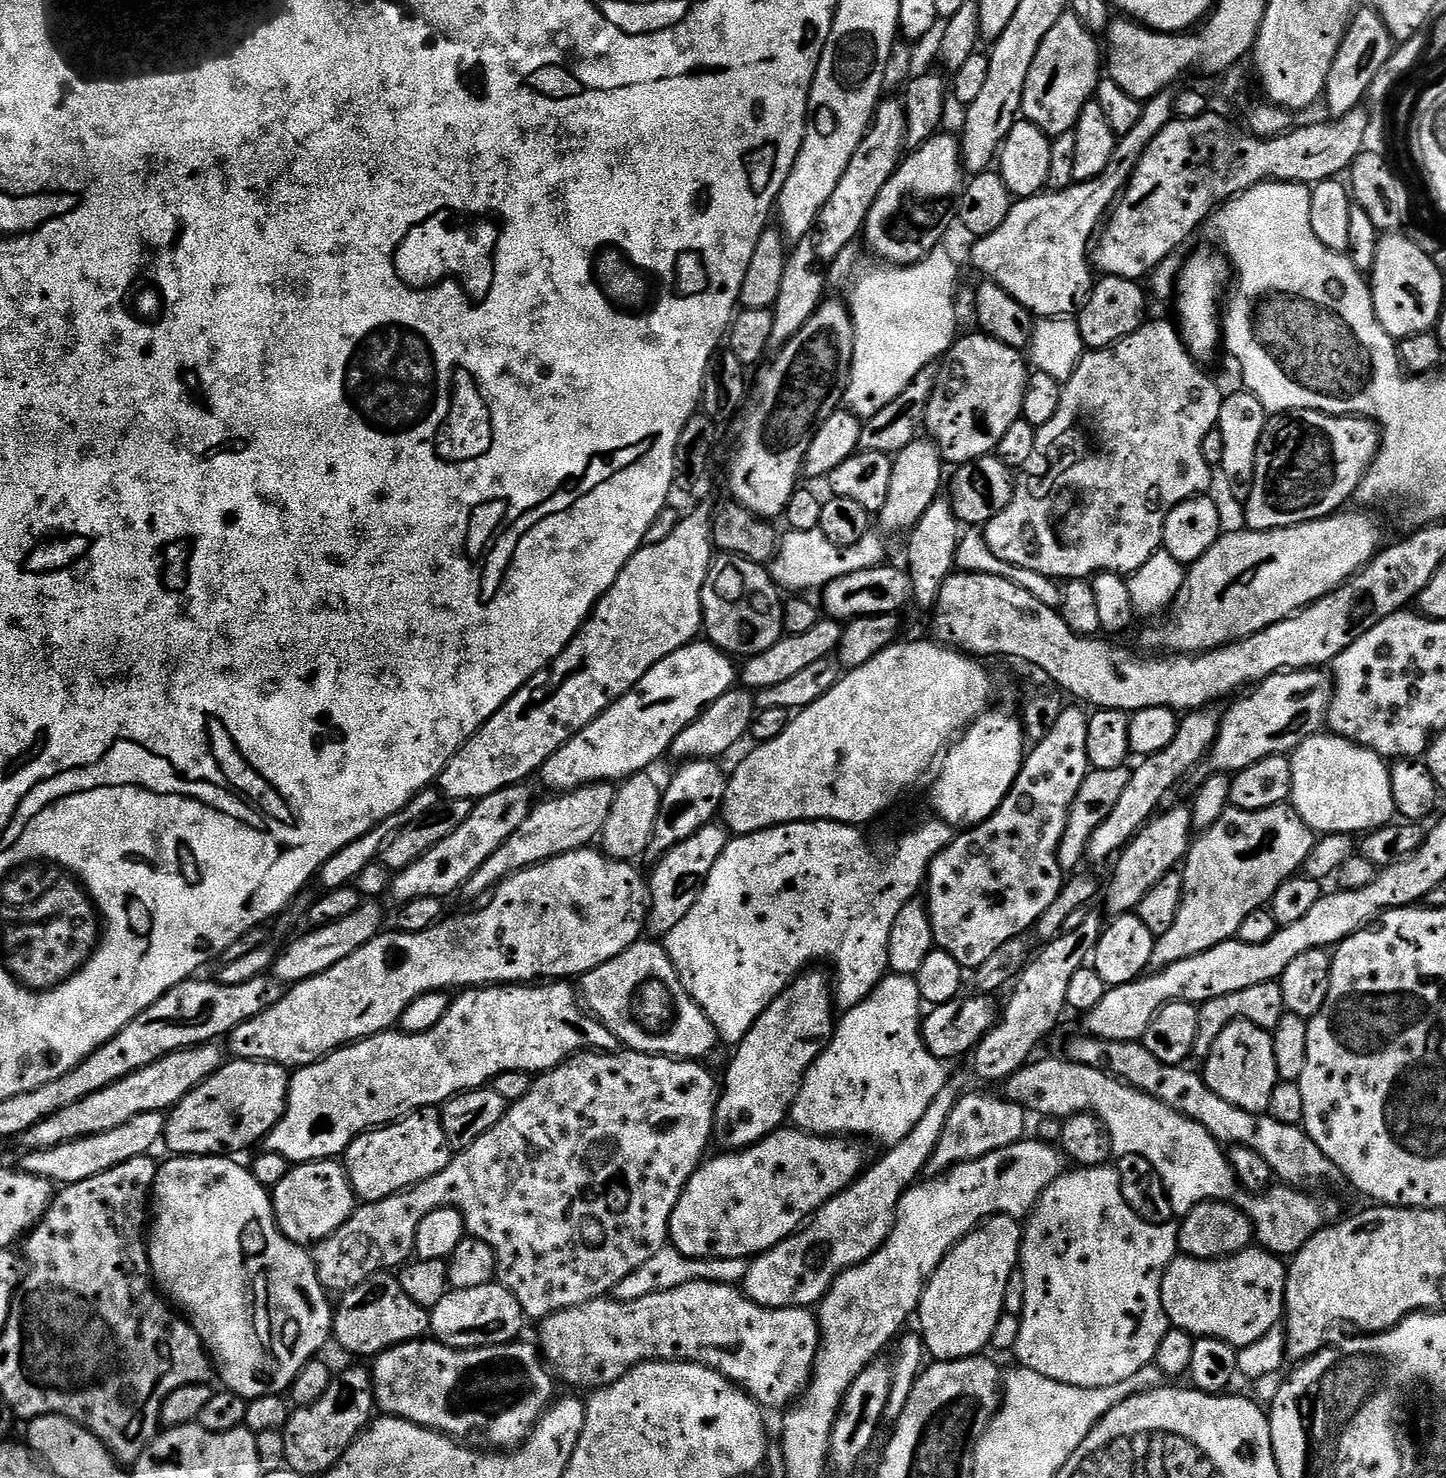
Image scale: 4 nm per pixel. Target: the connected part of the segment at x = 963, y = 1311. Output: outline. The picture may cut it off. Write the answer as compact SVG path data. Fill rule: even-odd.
M993 1216L973 1232L963 1236L948 1251L938 1270L934 1270L934 1274L928 1278L918 1309L918 1332L923 1339L927 1355L933 1361L965 1360L968 1356L981 1355L991 1345L994 1326L998 1326L998 1318L1005 1315L1006 1284L1010 1274L1018 1268L1021 1239L1021 1225L1013 1217Z

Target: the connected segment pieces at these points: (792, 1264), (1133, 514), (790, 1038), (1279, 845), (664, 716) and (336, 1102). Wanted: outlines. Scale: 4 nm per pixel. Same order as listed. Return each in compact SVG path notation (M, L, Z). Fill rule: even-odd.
M949 1075L934 1102L930 1102L930 1110L922 1114L918 1126L914 1126L902 1142L891 1145L873 1168L871 1165L847 1190L823 1204L814 1219L805 1223L799 1232L755 1257L742 1281L744 1295L763 1308L811 1309L819 1305L832 1283L847 1268L857 1268L870 1259L892 1231L896 1207L904 1193L921 1179L920 1171L923 1173L927 1169L942 1138L942 1130L946 1130L946 1118L950 1118L967 1084L966 1077Z
M1149 319L1137 332L1130 334L1125 340L1119 340L1112 347L1085 351L1074 374L1069 380L1063 381L1058 411L1054 413L1054 418L1050 418L1050 422L1036 430L1034 454L1030 454L1030 462L1026 462L1026 466L1019 469L1015 477L1016 485L1010 498L1010 506L1006 506L1006 510L1002 510L988 524L983 525L982 535L987 551L992 556L996 555L995 559L1001 565L1011 566L1016 570L1021 568L1036 576L1049 576L1052 580L1060 580L1059 582L1088 580L1102 572L1116 572L1127 578L1146 566L1152 555L1161 551L1164 527L1170 510L1174 510L1184 500L1207 493L1212 484L1214 472L1209 468L1206 458L1202 458L1202 442L1206 434L1210 434L1210 430L1220 423L1220 407L1224 396L1219 386L1212 381L1211 374L1204 372L1204 368L1205 365L1188 351L1179 327L1168 320Z
M808 970L803 974L795 977L792 983L787 988L783 988L777 997L773 998L772 1002L765 1009L765 1012L757 1018L757 1021L750 1026L750 1030L742 1038L740 1044L735 1045L732 1056L732 1061L728 1064L728 1073L725 1074L724 1080L722 1076L722 1087L718 1092L718 1099L716 1102L716 1118L714 1121L714 1140L715 1143L721 1144L721 1149L724 1150L739 1150L748 1148L752 1144L757 1144L762 1138L766 1138L771 1132L777 1131L789 1119L792 1102L796 1099L796 1092L800 1089L800 1083L804 1080L804 1075L808 1073L808 1067L819 1058L820 1053L828 1047L828 1041L834 1035L834 1029L837 1027L838 1020L834 1015L832 1017L832 1008L834 1009L834 988L828 980L820 972L812 972L816 970Z
M1288 804L1270 806L1266 810L1254 810L1253 812L1243 812L1240 808L1229 807L1220 815L1218 822L1214 822L1214 826L1210 826L1208 829L1201 831L1199 835L1191 841L1188 855L1182 865L1184 885L1182 886L1182 892L1180 894L1178 912L1174 918L1174 922L1170 926L1170 930L1166 930L1166 934L1162 934L1158 937L1154 950L1152 951L1152 957L1148 963L1149 969L1159 970L1165 968L1179 960L1190 958L1194 954L1202 954L1206 950L1218 946L1223 940L1233 939L1233 937L1239 933L1242 922L1246 918L1246 914L1254 914L1255 912L1261 911L1261 909L1271 901L1273 894L1278 890L1278 886L1282 886L1282 882L1292 879L1293 876L1297 875L1297 873L1303 869L1306 858L1316 842L1317 837L1314 835L1312 829L1306 826L1306 822L1296 813L1296 809Z
M693 642L674 650L655 664L633 691L618 698L594 722L568 739L544 763L539 779L544 779L549 793L563 794L587 784L623 782L636 772L651 769L651 764L671 749L674 738L722 694L732 691L737 680L737 661L713 644Z
M544 982L539 986L525 986L523 984L501 984L499 986L485 986L475 990L464 990L459 993L457 1000L453 999L448 1005L446 1014L430 1030L422 1034L413 1032L402 1032L399 1030L389 1030L379 1032L376 1036L367 1036L364 1040L358 1040L355 1044L349 1044L346 1048L340 1048L337 1052L332 1052L330 1058L326 1058L324 1064L319 1064L313 1068L307 1068L305 1072L299 1073L295 1077L290 1102L282 1114L279 1122L272 1127L272 1131L251 1149L250 1156L253 1156L256 1162L269 1160L270 1158L282 1158L286 1162L297 1166L306 1164L317 1164L323 1160L330 1160L339 1157L350 1146L350 1142L355 1136L361 1136L374 1128L383 1128L385 1124L393 1123L419 1109L431 1108L433 1106L443 1105L444 1101L456 1096L459 1092L469 1092L475 1088L482 1088L491 1085L497 1076L505 1076L508 1072L526 1072L529 1074L543 1074L549 1072L551 1068L564 1064L570 1057L582 1052L619 1052L622 1045L620 1039L608 1029L601 1020L589 1014L582 1007L581 997L577 989L572 988L568 982Z

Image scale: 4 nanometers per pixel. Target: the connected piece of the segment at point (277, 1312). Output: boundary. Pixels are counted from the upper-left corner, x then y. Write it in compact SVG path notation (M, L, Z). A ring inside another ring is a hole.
M180 1158L177 1164L172 1164L168 1169L160 1172L158 1215L154 1220L154 1232L155 1235L156 1232L160 1235L160 1245L158 1243L155 1245L152 1254L150 1278L165 1301L171 1302L181 1313L192 1312L191 1319L208 1339L219 1383L231 1395L240 1396L249 1402L262 1398L288 1396L294 1382L298 1382L302 1370L306 1370L310 1362L318 1360L323 1346L334 1338L334 1308L333 1305L328 1305L330 1296L325 1289L324 1276L317 1257L299 1244L284 1225L277 1193L263 1184L253 1169L251 1172L250 1169L243 1168L242 1165L228 1159L232 1158Z

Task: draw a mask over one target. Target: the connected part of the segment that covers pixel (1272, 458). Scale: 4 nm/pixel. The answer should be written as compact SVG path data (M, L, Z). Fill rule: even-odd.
M1293 412L1291 414L1276 414L1269 419L1264 425L1264 433L1258 442L1258 450L1256 451L1256 466L1252 475L1252 483L1247 489L1248 505L1244 508L1244 516L1248 519L1247 527L1253 532L1269 532L1270 530L1278 530L1279 528L1289 528L1290 526L1298 526L1306 522L1314 522L1321 520L1327 516L1331 516L1343 509L1344 504L1353 495L1357 495L1360 483L1364 481L1364 477L1368 475L1372 464L1376 460L1376 455L1380 452L1380 436L1382 437L1382 429L1375 420L1361 418L1358 416L1330 416L1326 412Z

